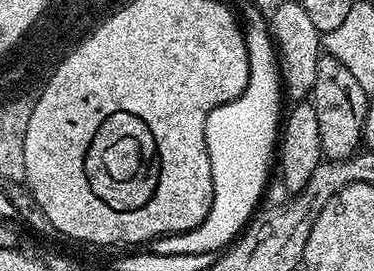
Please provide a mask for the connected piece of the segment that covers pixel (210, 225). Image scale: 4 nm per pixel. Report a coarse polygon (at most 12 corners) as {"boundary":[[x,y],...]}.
{"boundary":[[207,125],[203,153],[211,201],[195,225],[159,229],[120,250],[161,255],[215,253],[242,234],[269,177],[215,177]]}

